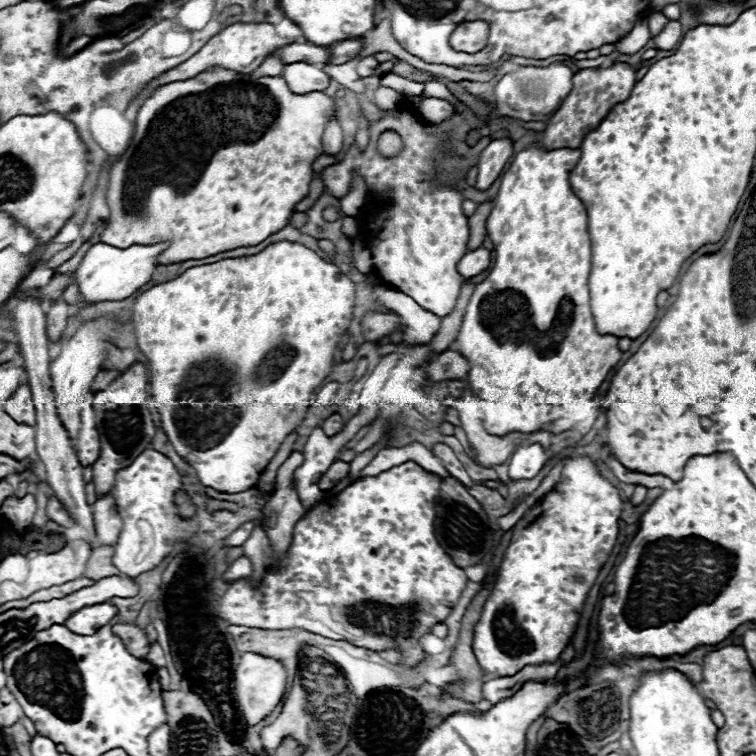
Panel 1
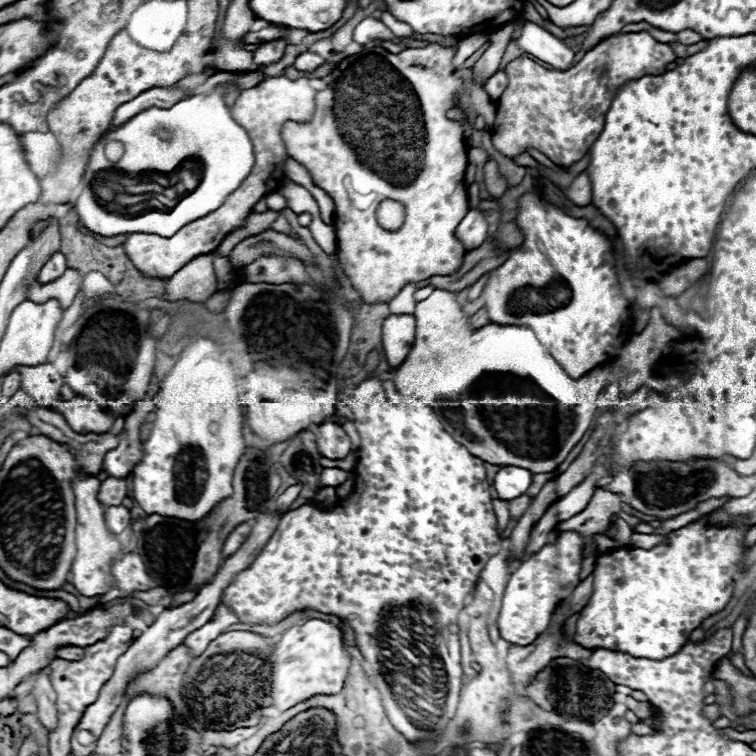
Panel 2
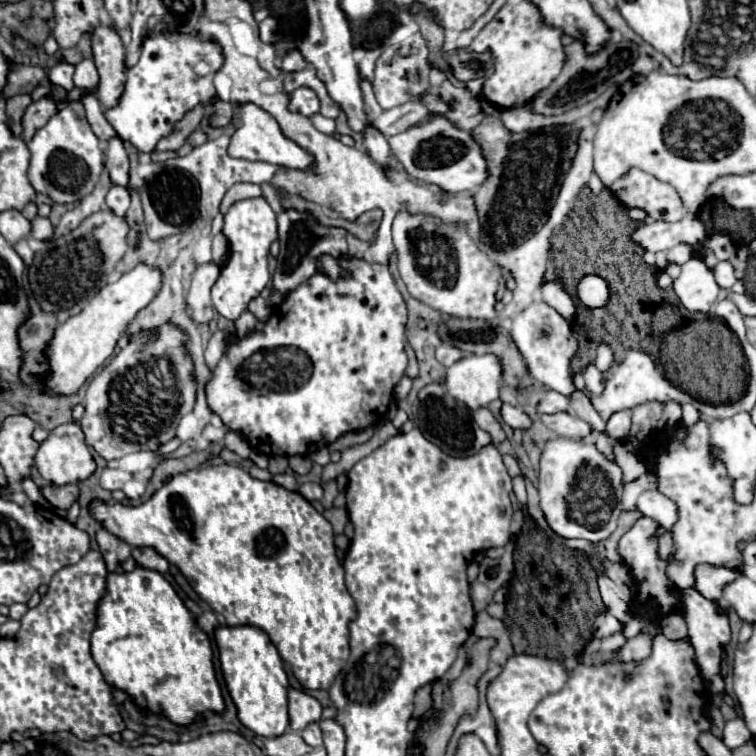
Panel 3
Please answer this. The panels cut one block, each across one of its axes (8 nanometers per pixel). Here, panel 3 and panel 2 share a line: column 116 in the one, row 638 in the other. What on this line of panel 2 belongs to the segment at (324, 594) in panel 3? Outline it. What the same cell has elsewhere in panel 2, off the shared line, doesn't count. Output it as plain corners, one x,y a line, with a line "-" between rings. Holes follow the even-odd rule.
562,532
554,538
554,542
542,546
538,552
530,554
518,570
512,572
504,598
502,598
502,610
498,618
500,636
516,646
528,646
532,644
548,626
552,620
552,614
560,600
570,598
574,588
580,584
580,568
582,568
582,550
584,550
586,538
578,532

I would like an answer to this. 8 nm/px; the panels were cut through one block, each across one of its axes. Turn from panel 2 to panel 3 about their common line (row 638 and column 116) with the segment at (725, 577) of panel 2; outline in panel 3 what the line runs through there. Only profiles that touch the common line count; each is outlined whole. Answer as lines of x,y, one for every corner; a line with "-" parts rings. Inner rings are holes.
136,566
128,574
108,576
108,594
98,604
98,628
92,632
92,656
108,684
128,692
142,710
162,712
176,724
186,726
206,710
224,710
220,686
214,676
210,640
196,626
172,584
156,570

